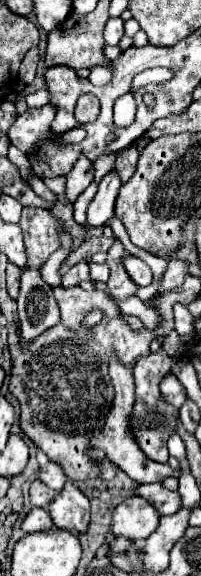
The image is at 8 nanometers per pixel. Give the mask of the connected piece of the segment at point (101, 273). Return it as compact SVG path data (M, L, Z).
M90 262L90 276L92 276L92 280L100 280L100 282L106 282L108 280L108 264L104 262L104 264L94 264L94 262Z

